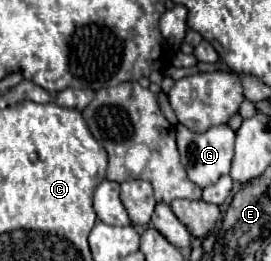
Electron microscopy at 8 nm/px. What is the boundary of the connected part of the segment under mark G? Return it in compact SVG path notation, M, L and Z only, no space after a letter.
M177 125L177 149L181 155L181 163L187 169L189 179L199 187L207 187L211 183L215 183L221 175L229 173L231 157L233 157L233 141L235 141L235 133L229 125L211 127L203 133L197 133L183 125Z

